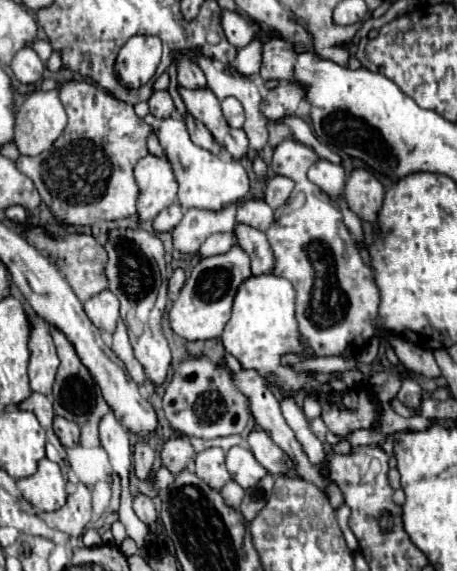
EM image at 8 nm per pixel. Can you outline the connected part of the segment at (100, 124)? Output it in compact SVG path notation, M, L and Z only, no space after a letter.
M68 81L60 87L60 99L64 103L64 109L68 113L68 125L64 133L56 139L56 143L40 153L38 157L26 157L20 155L16 165L18 169L28 175L42 201L52 209L52 213L70 225L88 225L98 221L112 221L122 217L136 215L136 203L138 203L138 185L134 181L132 169L138 163L138 159L148 155L146 139L152 133L150 125L146 125L136 113L134 107L116 99L114 95L106 93L106 89L98 85L90 85L86 81Z

